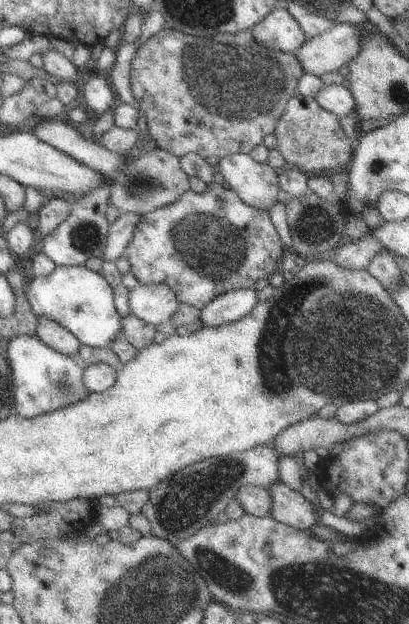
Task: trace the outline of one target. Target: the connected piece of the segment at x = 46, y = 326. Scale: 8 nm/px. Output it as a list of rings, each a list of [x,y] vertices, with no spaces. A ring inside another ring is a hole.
[[[48,316],[39,317],[37,321],[37,336],[52,349],[63,354],[74,356],[78,354],[81,341],[76,334],[60,325],[55,319]]]

